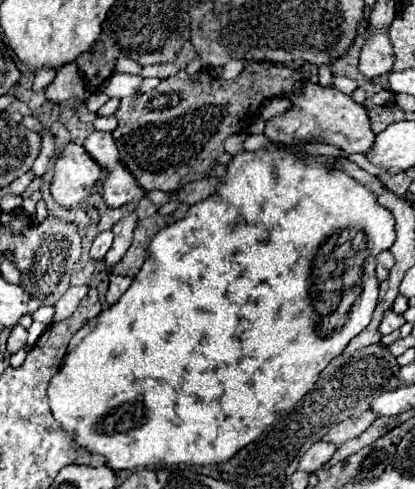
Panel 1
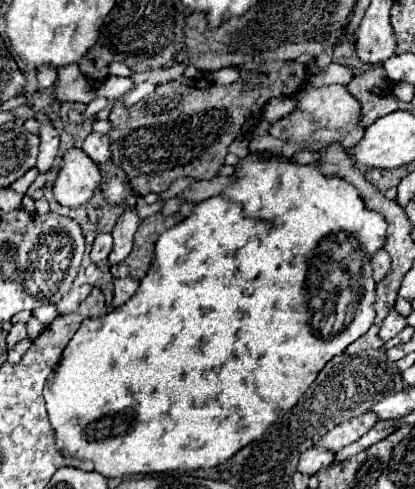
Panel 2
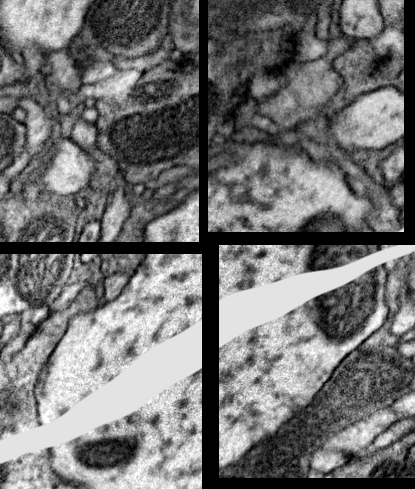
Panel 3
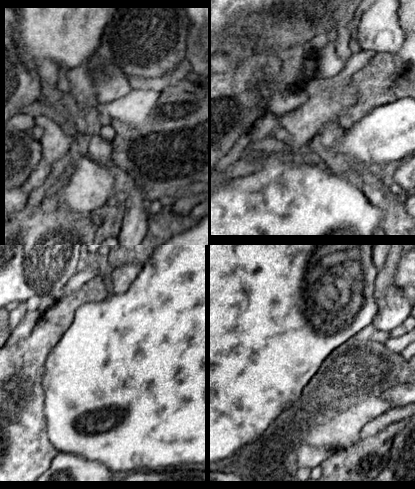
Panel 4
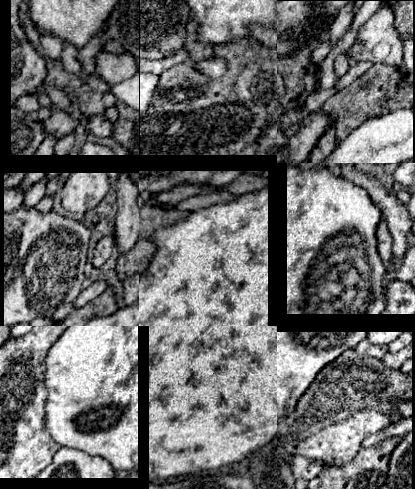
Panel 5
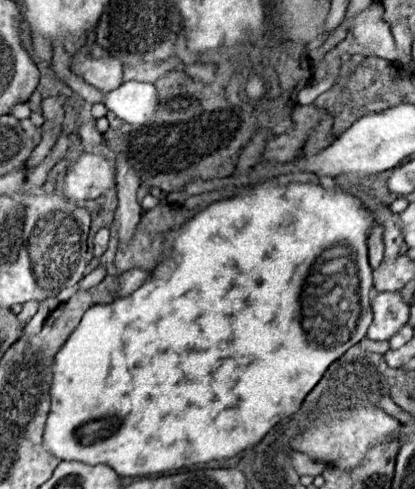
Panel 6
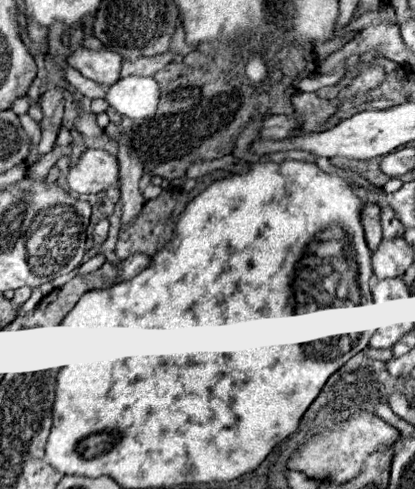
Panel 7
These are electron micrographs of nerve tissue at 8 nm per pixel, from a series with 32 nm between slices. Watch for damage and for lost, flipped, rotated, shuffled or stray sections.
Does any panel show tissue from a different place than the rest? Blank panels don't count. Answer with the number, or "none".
none

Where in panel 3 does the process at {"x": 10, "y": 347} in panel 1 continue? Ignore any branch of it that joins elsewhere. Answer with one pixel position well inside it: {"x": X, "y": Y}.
{"x": 11, "y": 330}

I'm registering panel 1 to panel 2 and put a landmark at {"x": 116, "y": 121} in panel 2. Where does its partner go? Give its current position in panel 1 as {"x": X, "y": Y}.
{"x": 120, "y": 116}

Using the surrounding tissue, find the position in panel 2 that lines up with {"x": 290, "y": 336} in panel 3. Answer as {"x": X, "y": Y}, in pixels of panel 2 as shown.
{"x": 274, "y": 334}

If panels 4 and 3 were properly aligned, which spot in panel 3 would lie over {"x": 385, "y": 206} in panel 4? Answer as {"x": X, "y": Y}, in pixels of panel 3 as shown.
{"x": 369, "y": 197}

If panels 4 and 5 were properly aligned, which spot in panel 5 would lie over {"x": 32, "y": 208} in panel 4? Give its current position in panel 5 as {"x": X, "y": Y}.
{"x": 25, "y": 214}

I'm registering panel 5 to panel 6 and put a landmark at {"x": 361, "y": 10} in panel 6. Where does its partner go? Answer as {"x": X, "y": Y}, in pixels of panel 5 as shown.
{"x": 370, "y": 16}

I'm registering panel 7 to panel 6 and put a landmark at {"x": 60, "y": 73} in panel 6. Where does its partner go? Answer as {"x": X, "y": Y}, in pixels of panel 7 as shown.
{"x": 57, "y": 66}

